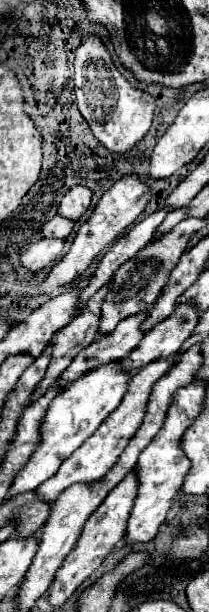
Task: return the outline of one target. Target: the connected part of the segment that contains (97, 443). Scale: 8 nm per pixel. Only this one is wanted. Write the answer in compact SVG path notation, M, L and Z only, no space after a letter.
M160 358L160 362L150 362L148 366L140 368L132 376L132 380L128 384L128 390L126 390L126 396L122 398L120 406L100 424L100 428L78 450L74 450L62 462L60 470L52 478L48 478L40 488L36 488L36 492L44 500L56 500L68 486L72 486L76 482L94 482L94 480L100 480L112 468L112 464L116 464L116 460L120 458L120 454L124 452L124 448L128 446L128 442L132 440L132 436L142 426L144 414L146 414L146 404L148 404L150 394L152 394L152 386L170 370L170 366L172 366L172 360Z

